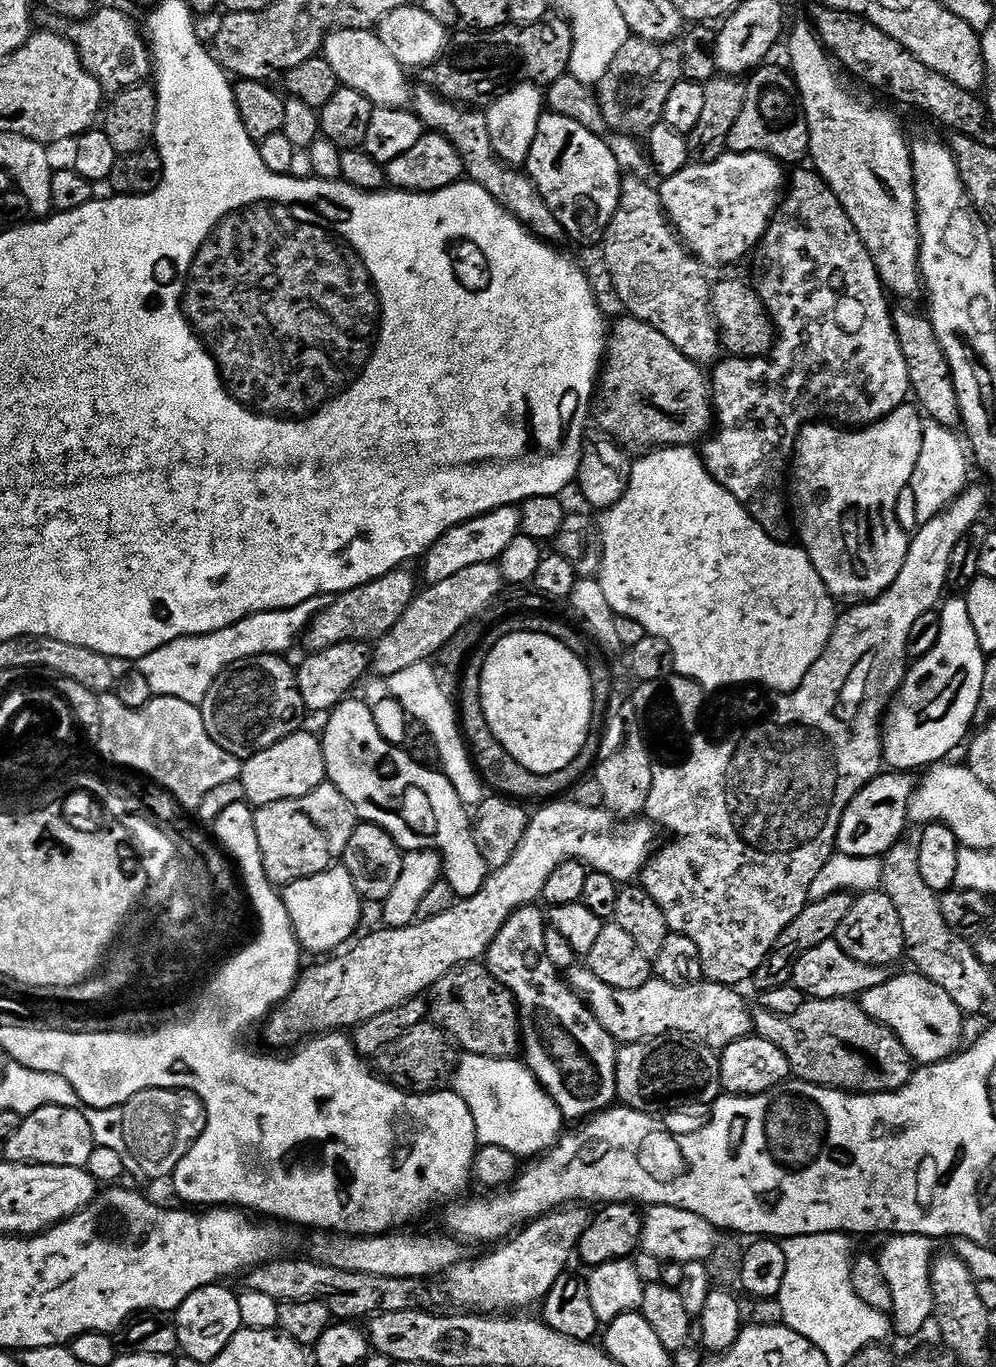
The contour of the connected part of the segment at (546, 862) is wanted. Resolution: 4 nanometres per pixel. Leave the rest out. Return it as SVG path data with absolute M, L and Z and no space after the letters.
M564 802L545 803L537 807L540 808L537 812L531 813L528 829L518 850L514 850L514 858L510 858L506 866L495 869L484 881L478 894L461 899L453 908L446 910L446 914L438 914L438 918L409 924L407 928L385 927L384 932L372 932L364 937L361 935L351 945L352 952L346 953L345 956L333 955L324 960L325 964L316 964L309 972L307 969L297 980L288 999L267 1017L268 1029L264 1032L265 1038L276 1048L284 1048L287 1044L296 1046L313 1034L324 1034L329 1030L355 1029L357 1024L366 1022L378 1014L423 997L450 970L462 964L479 961L491 949L493 940L512 914L520 908L535 905L543 897L550 874L565 860L577 860L593 873L601 872L612 880L624 880L620 882L635 881L632 879L635 876L637 879L643 873L653 855L652 843L658 835L651 820L637 818L617 823L612 813L603 807L587 808L584 804L560 803Z

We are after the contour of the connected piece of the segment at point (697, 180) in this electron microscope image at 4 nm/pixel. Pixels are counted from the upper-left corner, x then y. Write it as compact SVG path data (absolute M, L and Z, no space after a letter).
M728 152L714 162L693 163L665 179L658 188L660 201L685 248L701 265L732 264L743 258L751 244L765 239L786 184L783 171L780 161L773 156Z

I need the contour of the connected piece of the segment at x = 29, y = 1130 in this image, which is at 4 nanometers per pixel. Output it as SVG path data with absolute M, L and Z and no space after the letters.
M42 1106L38 1110L27 1113L17 1123L14 1131L3 1141L3 1159L10 1164L41 1164L42 1166L70 1166L71 1168L87 1168L90 1154L97 1148L95 1134L91 1130L92 1120L84 1117L80 1108L67 1108L66 1106Z

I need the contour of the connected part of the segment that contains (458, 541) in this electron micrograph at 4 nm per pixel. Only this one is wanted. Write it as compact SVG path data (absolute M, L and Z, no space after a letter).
M514 506L499 508L462 522L458 526L450 528L441 540L434 542L434 546L424 553L422 557L423 583L429 585L446 582L446 578L454 578L454 574L458 574L458 570L466 570L466 566L478 566L499 561L503 552L519 535L521 535L520 511Z

